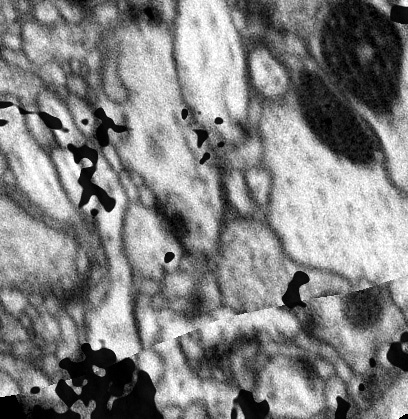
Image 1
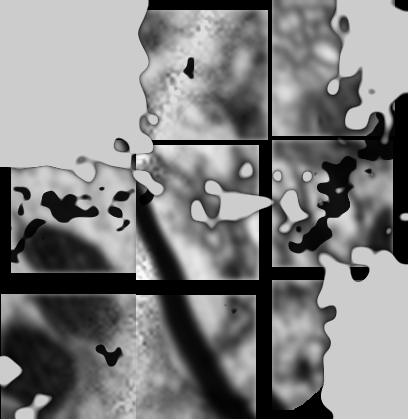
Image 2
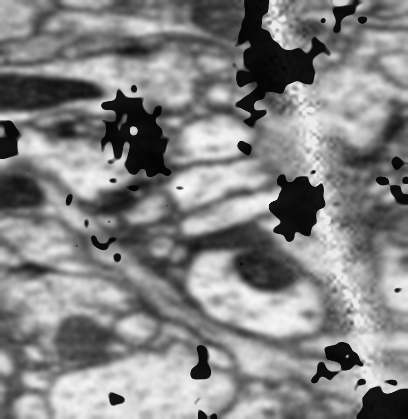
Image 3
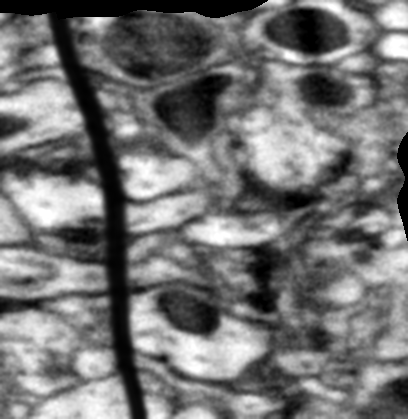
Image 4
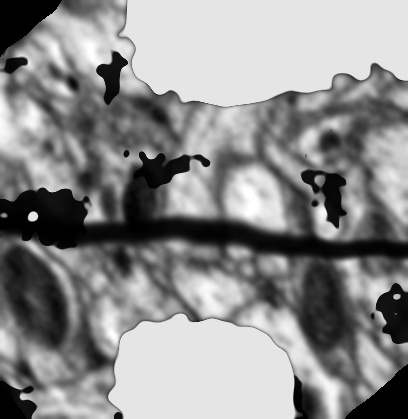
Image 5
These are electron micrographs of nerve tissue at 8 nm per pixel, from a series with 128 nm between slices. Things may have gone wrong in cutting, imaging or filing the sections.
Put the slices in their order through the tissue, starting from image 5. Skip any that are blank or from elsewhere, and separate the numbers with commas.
5, 3, 4, 1, 2

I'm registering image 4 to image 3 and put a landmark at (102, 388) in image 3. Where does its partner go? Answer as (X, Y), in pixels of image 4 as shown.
(74, 418)

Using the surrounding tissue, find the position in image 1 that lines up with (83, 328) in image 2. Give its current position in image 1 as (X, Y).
(308, 71)

